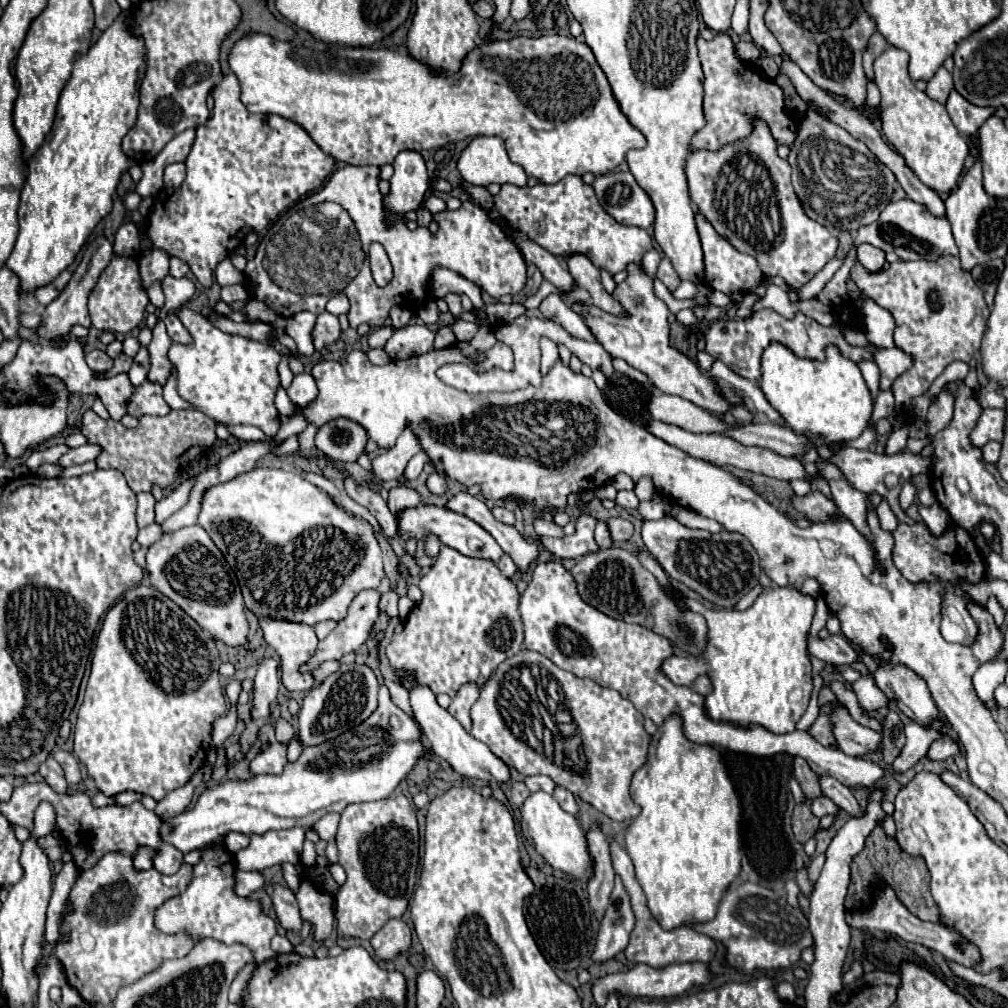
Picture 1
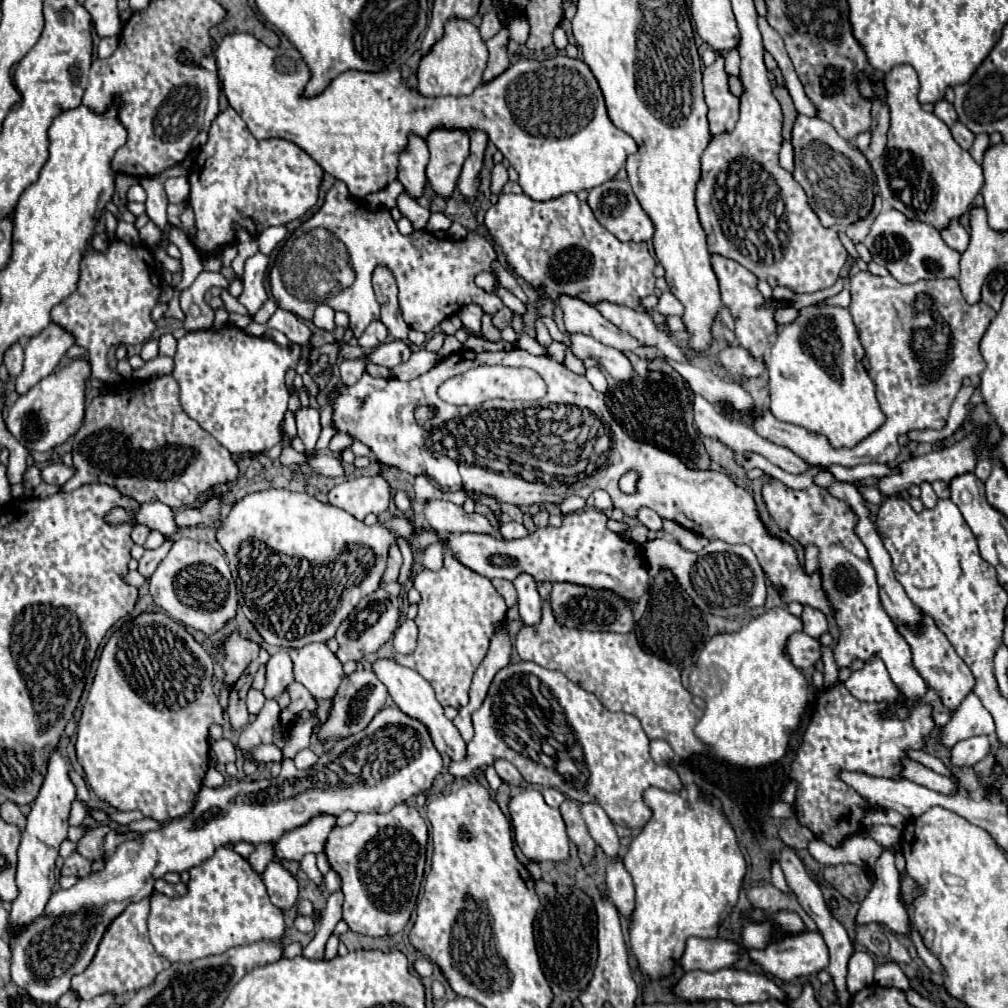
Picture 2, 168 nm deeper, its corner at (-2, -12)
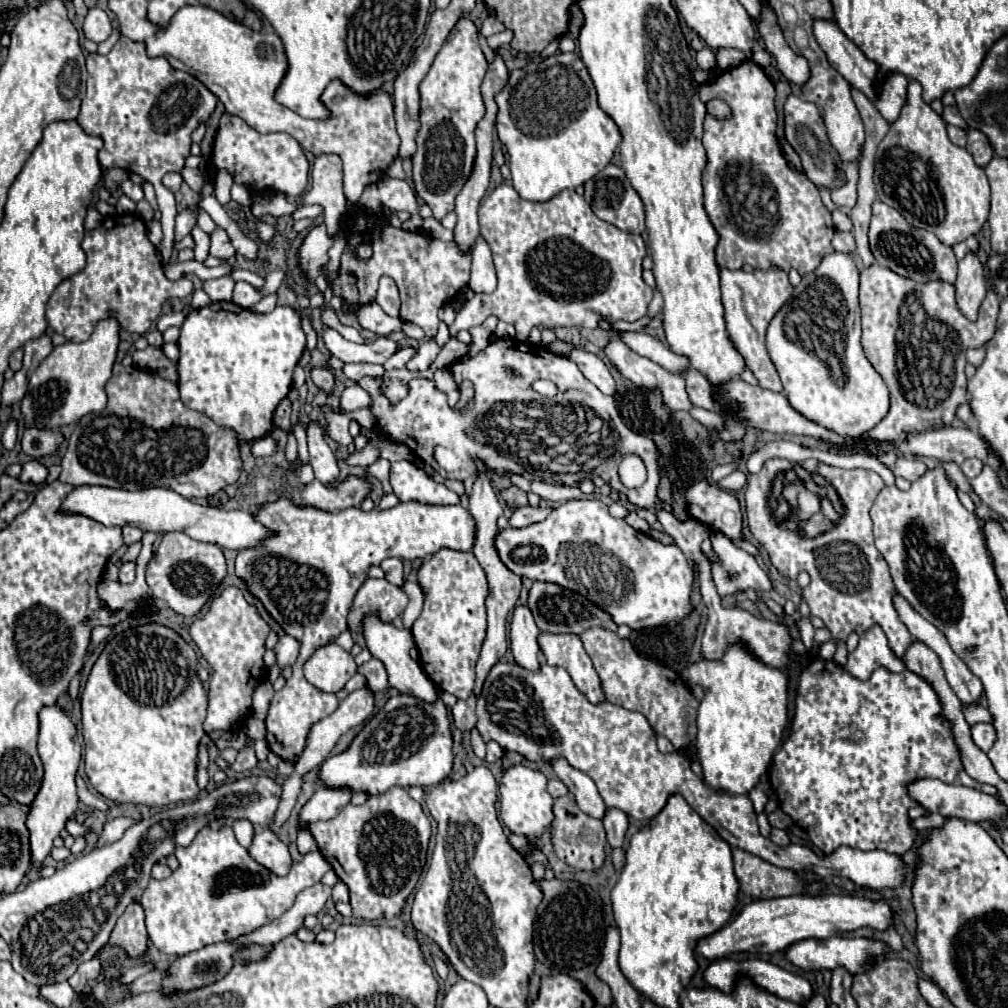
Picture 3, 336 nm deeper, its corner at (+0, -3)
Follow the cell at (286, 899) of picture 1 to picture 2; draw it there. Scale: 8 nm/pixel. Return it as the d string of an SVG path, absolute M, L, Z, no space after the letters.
M271 862L261 874L267 894L275 906L281 910L293 908L297 902L297 880L295 876L281 866L281 862Z

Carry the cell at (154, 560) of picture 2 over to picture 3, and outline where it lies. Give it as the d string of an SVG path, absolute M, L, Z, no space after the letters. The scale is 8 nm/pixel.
M135 561L123 563L121 569L119 569L119 581L121 583L133 583L133 579L135 579L135 567L137 567Z

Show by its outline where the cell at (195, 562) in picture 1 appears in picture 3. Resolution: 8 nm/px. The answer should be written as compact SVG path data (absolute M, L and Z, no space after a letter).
M175 531L165 533L161 545L147 565L147 583L155 597L163 599L175 613L183 617L195 617L207 601L217 593L221 581L227 577L227 565L223 549L215 543L201 543L189 539L189 535Z

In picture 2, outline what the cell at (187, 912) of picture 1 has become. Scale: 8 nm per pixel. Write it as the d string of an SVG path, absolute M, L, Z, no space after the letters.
M219 846L211 858L193 866L189 870L191 880L187 884L187 894L179 898L169 898L159 892L151 894L151 916L149 916L149 936L151 942L163 958L169 962L193 962L199 958L223 954L231 946L253 944L259 940L277 940L285 934L283 910L275 908L267 896L261 876L251 868L251 864L239 856L233 848Z

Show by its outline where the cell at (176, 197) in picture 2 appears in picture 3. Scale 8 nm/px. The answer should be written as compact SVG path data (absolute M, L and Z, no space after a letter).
M171 171L171 173L165 173L165 175L163 175L163 185L165 185L171 193L177 193L177 191L181 189L181 183L183 183L181 173Z

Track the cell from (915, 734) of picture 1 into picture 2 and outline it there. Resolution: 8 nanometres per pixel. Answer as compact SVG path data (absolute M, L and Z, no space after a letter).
M971 692L967 696L967 712L961 710L961 706L955 710L951 722L943 726L941 742L945 746L955 746L959 740L989 734L989 712L983 710L983 704L977 700L977 696Z

